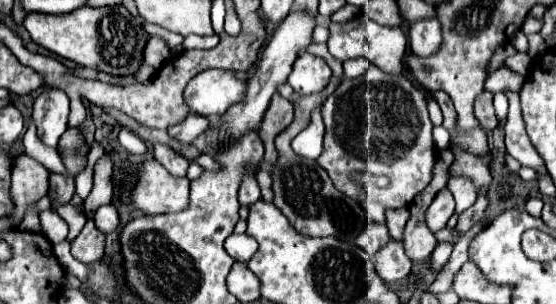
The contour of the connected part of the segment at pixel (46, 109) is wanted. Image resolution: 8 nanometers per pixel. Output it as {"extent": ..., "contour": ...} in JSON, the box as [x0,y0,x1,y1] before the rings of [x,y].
{"extent":[33,88,69,148],"contour":[[[61,88],[43,90],[33,104],[33,118],[43,144],[57,148],[61,134],[67,130],[69,98]]]}

